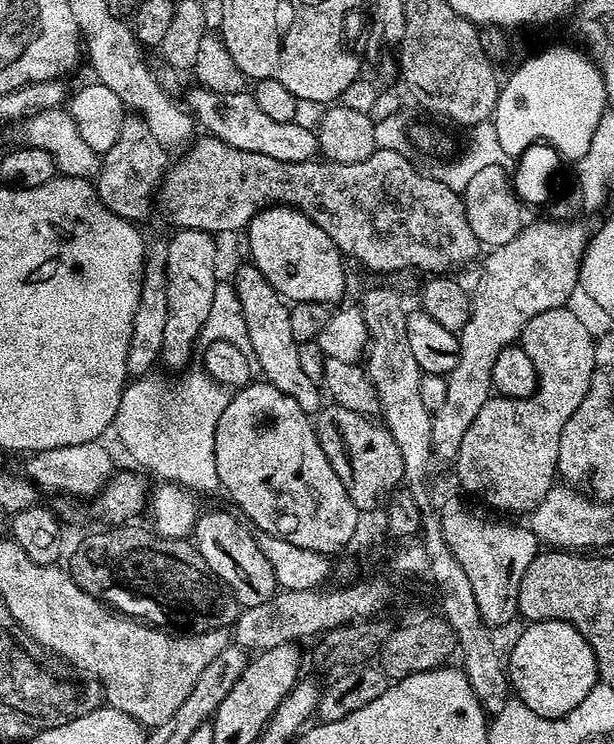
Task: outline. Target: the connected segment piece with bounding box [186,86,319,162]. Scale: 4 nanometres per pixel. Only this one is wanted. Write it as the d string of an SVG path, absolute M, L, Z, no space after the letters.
M196 87L200 88L194 88L188 94L187 107L197 123L201 127L203 125L209 135L218 137L232 148L250 150L251 153L260 153L270 158L277 158L278 161L290 162L306 161L317 155L319 139L312 128L310 130L297 121L276 122L274 118L259 109L249 91L225 92L218 88Z

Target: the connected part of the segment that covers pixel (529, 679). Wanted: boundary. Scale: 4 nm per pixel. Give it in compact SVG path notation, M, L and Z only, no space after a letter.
M537 620L527 625L528 629L516 640L512 653L506 656L507 678L514 693L515 699L524 704L534 714L538 714L543 720L559 720L562 716L568 716L570 710L574 710L590 694L590 690L598 683L596 659L591 646L582 638L582 634L574 626L570 626L561 620Z

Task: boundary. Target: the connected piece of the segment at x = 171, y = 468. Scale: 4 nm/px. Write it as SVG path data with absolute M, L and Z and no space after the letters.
M139 377L137 382L127 383L120 396L116 409L114 433L116 432L127 454L141 469L156 472L163 481L176 483L192 492L217 491L220 485L217 470L217 454L214 453L214 432L217 429L218 418L229 405L232 394L223 386L212 384L201 386L192 380L180 383L178 386L166 386L162 378L152 380L149 377Z

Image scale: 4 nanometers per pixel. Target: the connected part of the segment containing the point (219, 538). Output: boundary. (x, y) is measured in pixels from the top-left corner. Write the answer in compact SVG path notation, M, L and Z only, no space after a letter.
M208 512L199 517L194 529L194 543L199 556L217 580L236 597L244 608L262 606L278 591L278 573L272 568L261 548L261 541L252 537L228 512Z

